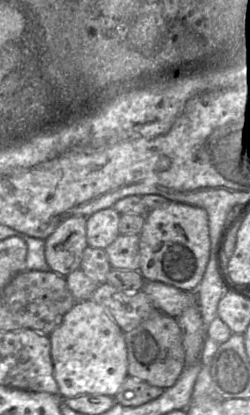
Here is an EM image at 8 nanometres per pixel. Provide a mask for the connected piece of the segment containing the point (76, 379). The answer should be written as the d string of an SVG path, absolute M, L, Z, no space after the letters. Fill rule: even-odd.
M93 300L76 302L48 336L54 378L62 399L80 395L116 396L128 377L125 333L101 305Z

